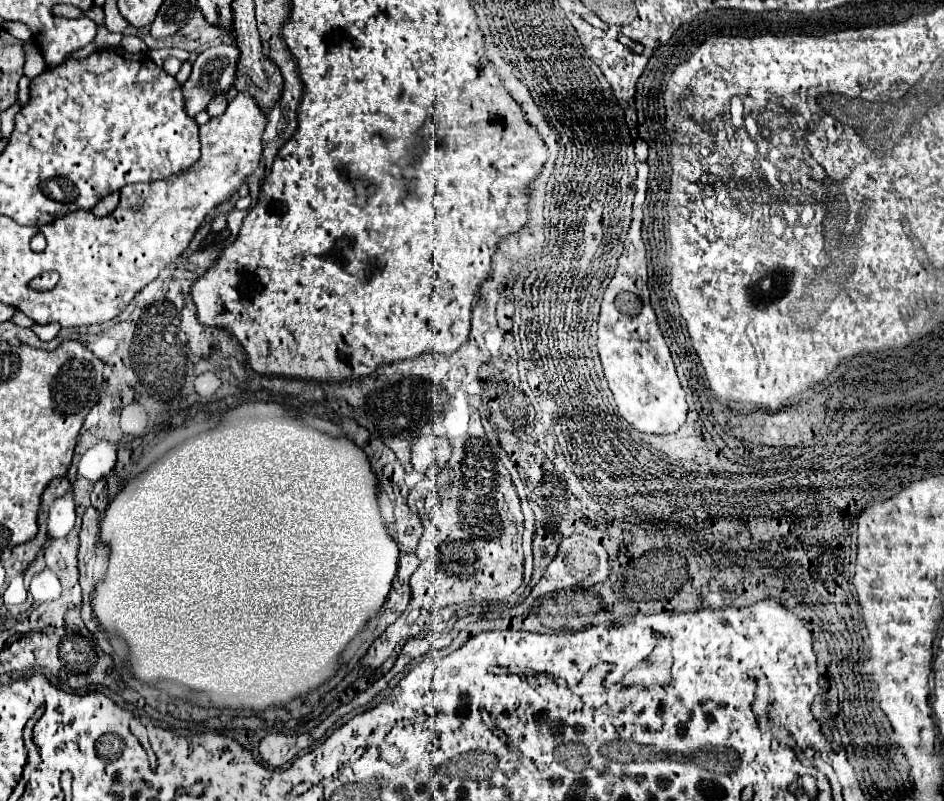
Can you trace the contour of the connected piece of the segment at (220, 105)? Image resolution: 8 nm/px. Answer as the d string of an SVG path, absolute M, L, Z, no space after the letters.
M217 94L217 96L209 102L207 112L209 112L209 116L219 116L219 114L225 112L225 106L227 106L227 94Z

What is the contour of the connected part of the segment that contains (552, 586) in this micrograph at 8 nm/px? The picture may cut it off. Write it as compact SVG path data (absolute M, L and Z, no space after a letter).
M571 536L571 538L563 538L563 542L559 544L559 552L557 558L547 566L541 582L531 590L530 599L547 594L547 592L555 592L555 590L565 590L565 588L579 588L579 590L589 590L597 584L603 584L609 578L611 566L609 566L609 558L607 552L601 544L591 542L585 536Z

